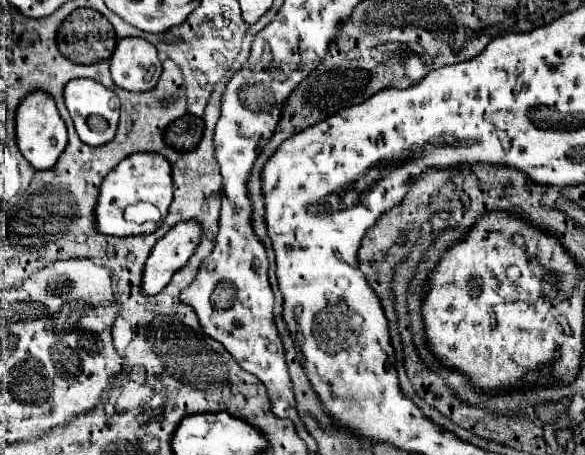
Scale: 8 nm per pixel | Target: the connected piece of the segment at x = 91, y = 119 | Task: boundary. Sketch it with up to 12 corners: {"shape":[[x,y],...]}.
{"shape":[[70,80],[66,108],[88,146],[116,136],[120,100],[96,80]]}

